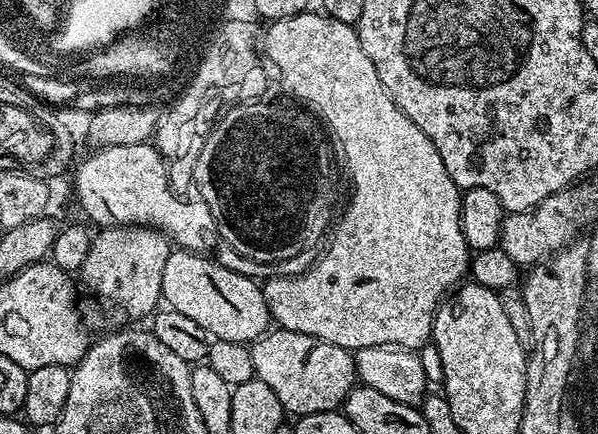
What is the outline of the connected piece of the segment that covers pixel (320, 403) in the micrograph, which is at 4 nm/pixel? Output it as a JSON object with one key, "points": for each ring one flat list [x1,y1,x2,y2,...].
{"points":[[272,328,270,331,250,342,249,348,253,357,256,378,265,383,281,399,284,414,295,413,296,418,314,413,330,413,338,410,357,384,355,375,355,359,352,350,342,349,333,343,325,343,313,335,301,335,297,331]]}

